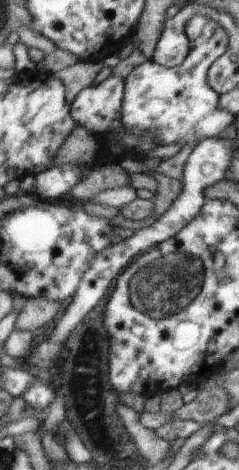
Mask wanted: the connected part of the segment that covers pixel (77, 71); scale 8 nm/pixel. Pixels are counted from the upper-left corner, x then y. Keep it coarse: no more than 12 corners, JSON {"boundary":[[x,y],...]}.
{"boundary":[[79,61],[53,74],[65,85],[67,105],[92,85],[103,62]]}

